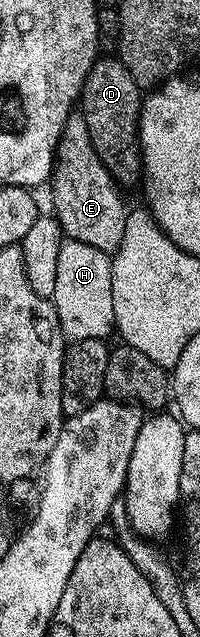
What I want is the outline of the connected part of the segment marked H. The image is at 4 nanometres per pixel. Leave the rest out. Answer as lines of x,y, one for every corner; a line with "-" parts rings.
67,238
63,242
60,261
56,261
56,289
52,302
67,340
105,340
106,334
115,330
111,262
107,252
84,240

